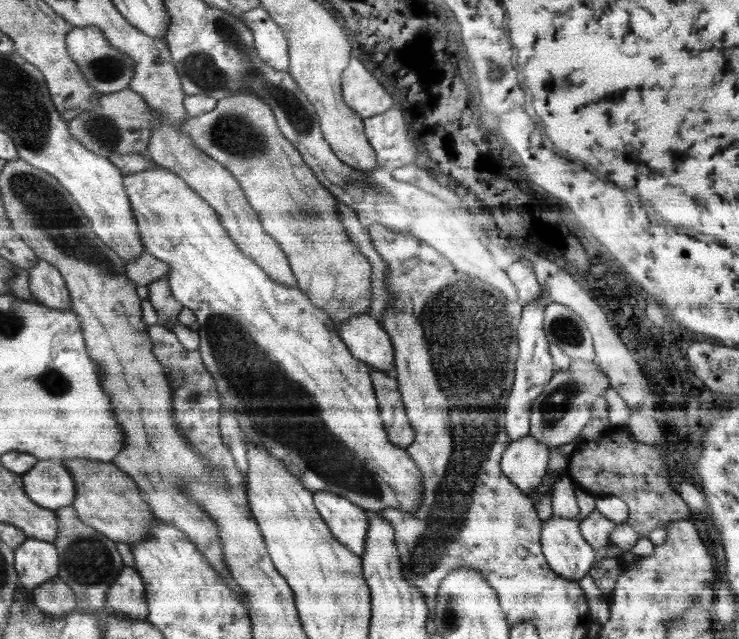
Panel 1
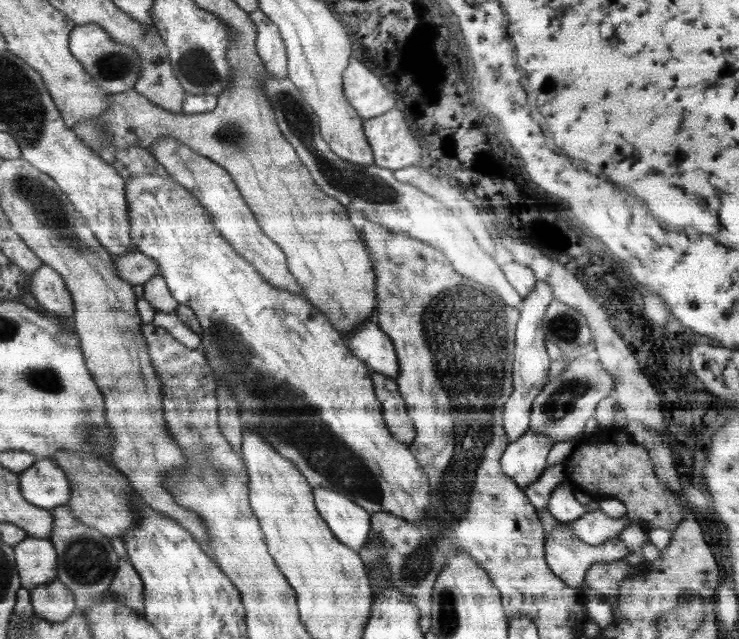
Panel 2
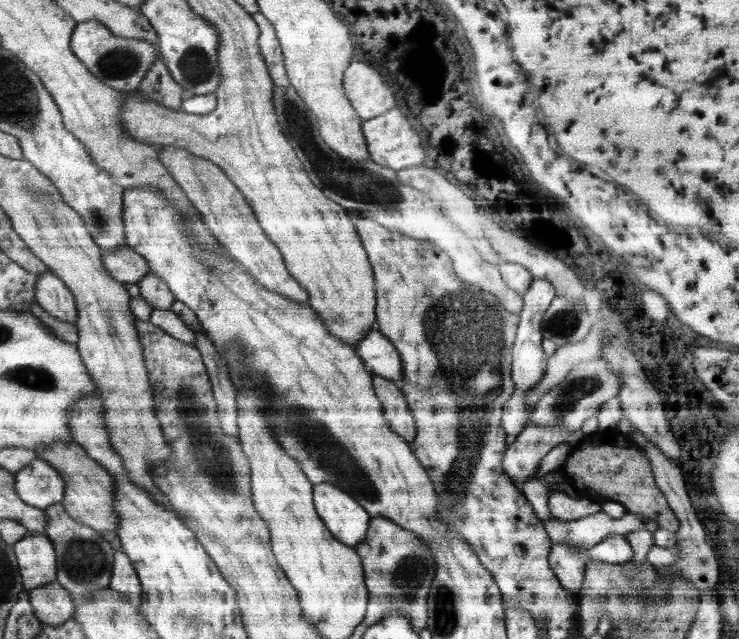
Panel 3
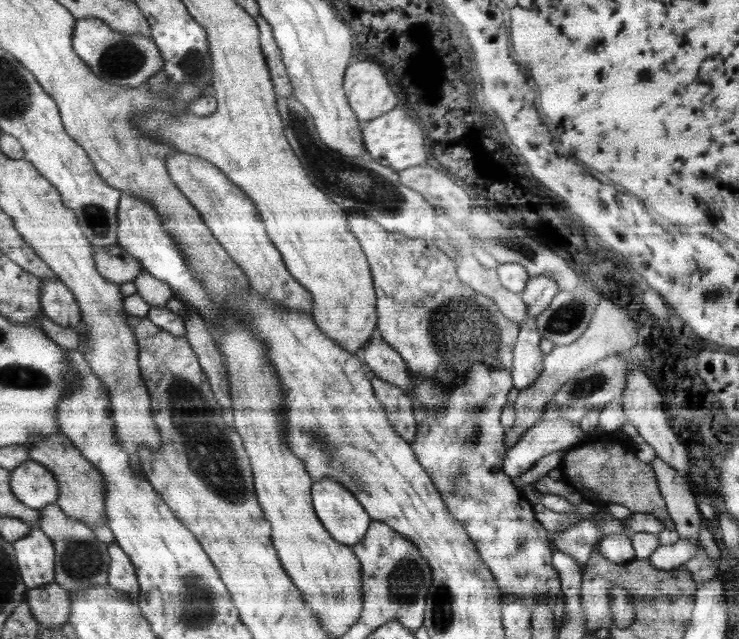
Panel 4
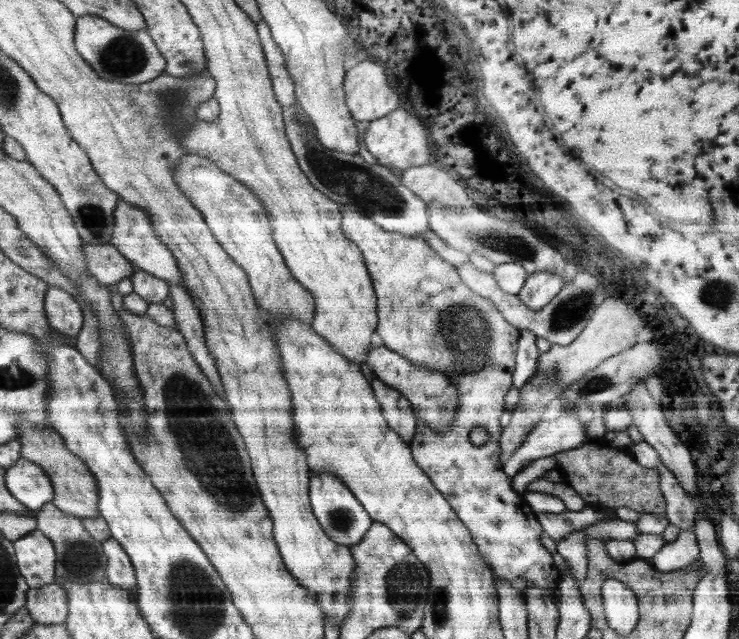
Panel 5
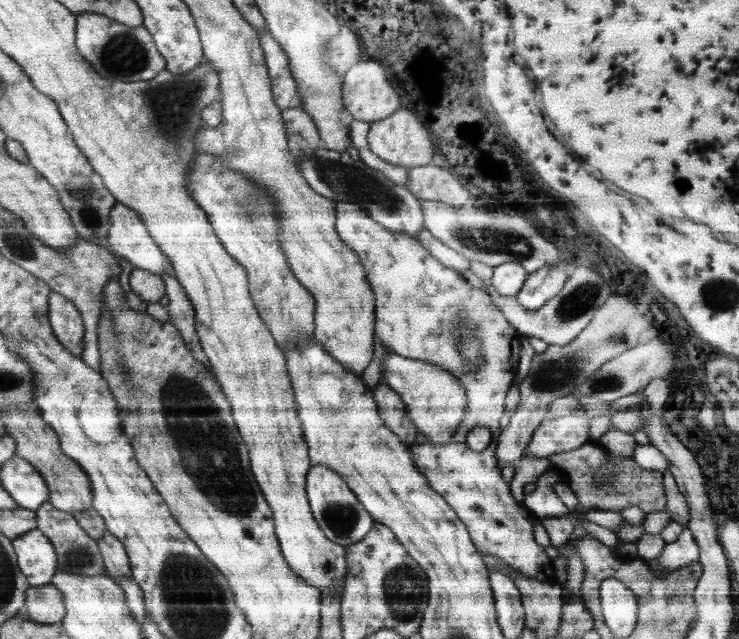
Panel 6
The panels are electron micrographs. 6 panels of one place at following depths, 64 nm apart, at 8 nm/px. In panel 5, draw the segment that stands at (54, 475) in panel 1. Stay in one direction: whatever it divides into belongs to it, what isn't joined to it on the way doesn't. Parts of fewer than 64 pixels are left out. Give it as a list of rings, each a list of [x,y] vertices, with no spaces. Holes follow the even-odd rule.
[[[20,457],[7,469],[8,491],[35,512],[54,498],[54,487],[44,469],[34,461]]]

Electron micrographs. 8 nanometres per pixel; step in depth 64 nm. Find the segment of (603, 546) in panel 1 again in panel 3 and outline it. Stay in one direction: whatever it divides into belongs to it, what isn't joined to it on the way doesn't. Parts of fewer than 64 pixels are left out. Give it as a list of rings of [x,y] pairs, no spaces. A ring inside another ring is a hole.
[[[602,510],[585,516],[578,524],[563,524],[559,519],[546,519],[543,525],[552,543],[566,543],[578,549],[590,549],[610,534],[627,535],[636,529],[653,533],[658,529],[658,524],[646,516],[627,512],[622,518],[612,518]]]

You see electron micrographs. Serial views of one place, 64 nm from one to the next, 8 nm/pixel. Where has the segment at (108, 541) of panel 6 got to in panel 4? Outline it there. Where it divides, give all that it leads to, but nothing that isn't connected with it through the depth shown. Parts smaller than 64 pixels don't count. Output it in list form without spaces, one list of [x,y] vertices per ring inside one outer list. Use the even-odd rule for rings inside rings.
[[[116,542],[108,544],[108,554],[110,555],[110,566],[107,583],[116,591],[126,592],[131,602],[137,603],[139,600],[139,582],[129,556]]]

